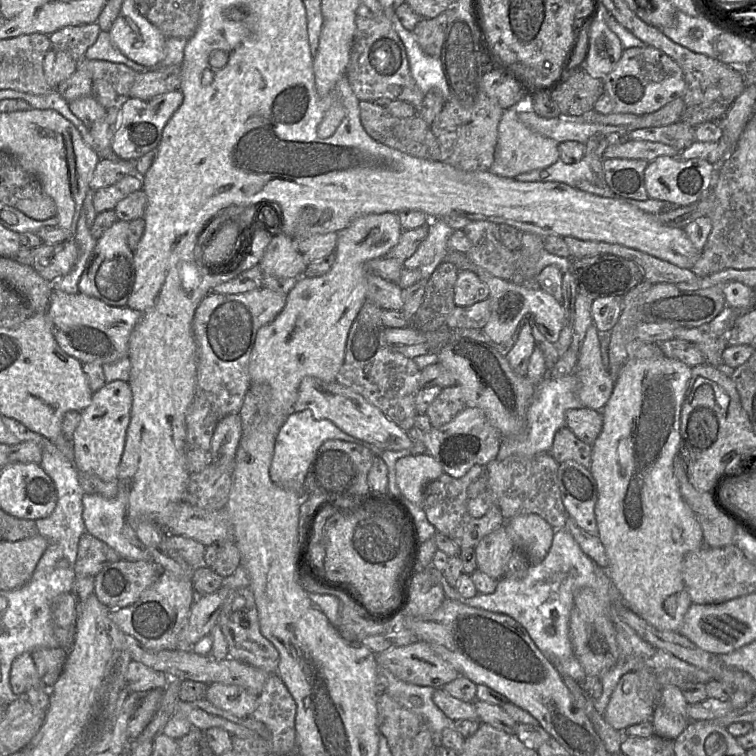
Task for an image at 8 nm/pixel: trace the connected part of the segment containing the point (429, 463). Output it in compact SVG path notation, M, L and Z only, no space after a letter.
M411 454L397 460L396 482L401 494L422 506L425 488L443 474L441 465L429 454Z

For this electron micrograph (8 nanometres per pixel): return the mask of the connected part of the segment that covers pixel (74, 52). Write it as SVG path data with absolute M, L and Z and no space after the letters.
M98 23L65 26L50 34L51 46L69 53L75 60L81 60L85 57L87 49L96 42L100 31L102 29Z

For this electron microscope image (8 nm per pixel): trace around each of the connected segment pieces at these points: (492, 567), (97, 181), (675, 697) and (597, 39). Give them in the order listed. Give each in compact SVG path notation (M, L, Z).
M503 525L485 536L474 548L478 569L497 581L502 579L514 548Z
M100 159L90 180L90 188L95 191L111 186L125 176L139 176L134 161L125 159Z
M674 685L663 687L652 716L654 733L675 740L690 720L686 713L687 705L679 687Z
M598 17L589 27L588 52L582 68L592 77L603 79L614 69L624 48L603 19Z

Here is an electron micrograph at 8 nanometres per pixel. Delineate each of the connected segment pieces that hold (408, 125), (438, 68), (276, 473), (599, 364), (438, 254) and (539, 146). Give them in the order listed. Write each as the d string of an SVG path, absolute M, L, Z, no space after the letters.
M360 101L360 119L368 135L375 141L399 150L410 156L429 161L439 161L441 157L438 142L430 127L419 115L411 118L397 118L391 115L386 107L373 101Z
M393 14L393 27L402 41L410 67L410 73L423 94L437 90L445 101L450 94L440 58L425 54L419 46L415 35L406 30Z
M310 410L294 412L288 416L277 434L269 470L271 480L283 488L305 492L304 479L319 447L327 440L342 440L362 444L370 448L375 455L381 454L375 447L348 435L331 421L316 419Z
M594 323L588 328L578 353L573 374L579 382L578 397L585 408L604 408L614 388L614 381L602 361L599 331Z
M441 219L430 220L428 234L415 253L403 262L406 269L420 269L420 280L429 280L434 269L445 260L447 242L453 229Z
M517 107L503 111L499 126L494 162L490 171L498 176L515 178L519 174L544 170L559 159L559 143L552 138L534 132L518 118Z

